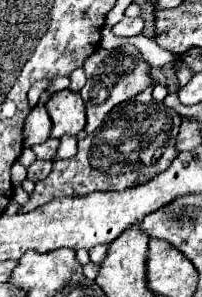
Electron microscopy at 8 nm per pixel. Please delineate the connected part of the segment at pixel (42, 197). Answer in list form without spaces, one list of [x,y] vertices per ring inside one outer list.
[[[156,80],[150,82],[146,90],[112,108],[104,122],[86,138],[78,140],[78,152],[74,158],[56,160],[52,172],[42,182],[36,182],[30,200],[20,206],[20,212],[34,210],[60,196],[84,196],[96,190],[122,192],[132,186],[150,182],[156,174],[164,172],[172,160],[178,156],[176,136],[180,126],[180,116],[168,108],[164,102],[152,98]]]

